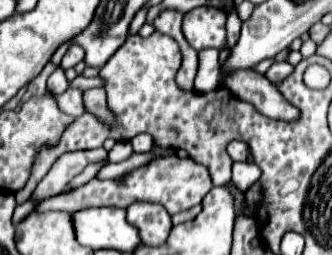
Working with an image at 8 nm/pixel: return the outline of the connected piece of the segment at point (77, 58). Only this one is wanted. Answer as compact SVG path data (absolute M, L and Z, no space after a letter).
M71 43L71 45L69 45L69 49L67 49L67 53L65 53L65 57L63 57L61 67L65 67L65 69L75 67L77 63L83 61L83 57L85 57L83 47L81 47L81 45L77 45L77 43Z

